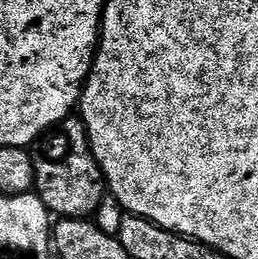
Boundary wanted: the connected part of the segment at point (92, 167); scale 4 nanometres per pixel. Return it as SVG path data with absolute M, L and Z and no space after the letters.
M69 116L62 123L64 142L68 151L61 158L47 158L37 153L35 193L46 204L53 215L60 218L87 218L99 208L106 198L106 183L96 157L92 155L92 146L88 143L88 133L84 127L84 119L79 116Z

